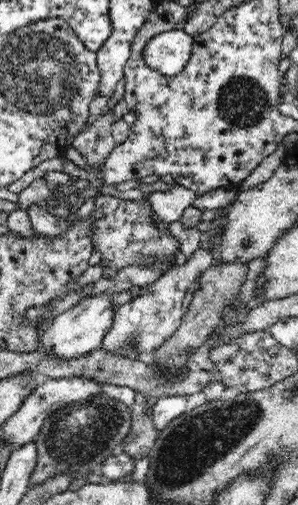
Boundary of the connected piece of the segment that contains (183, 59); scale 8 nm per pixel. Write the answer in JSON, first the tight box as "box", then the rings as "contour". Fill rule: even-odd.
{"box":[142,29,193,76],"contour":[[[183,29],[159,33],[145,43],[142,59],[156,73],[164,76],[182,74],[184,66],[190,60],[193,36]]]}

